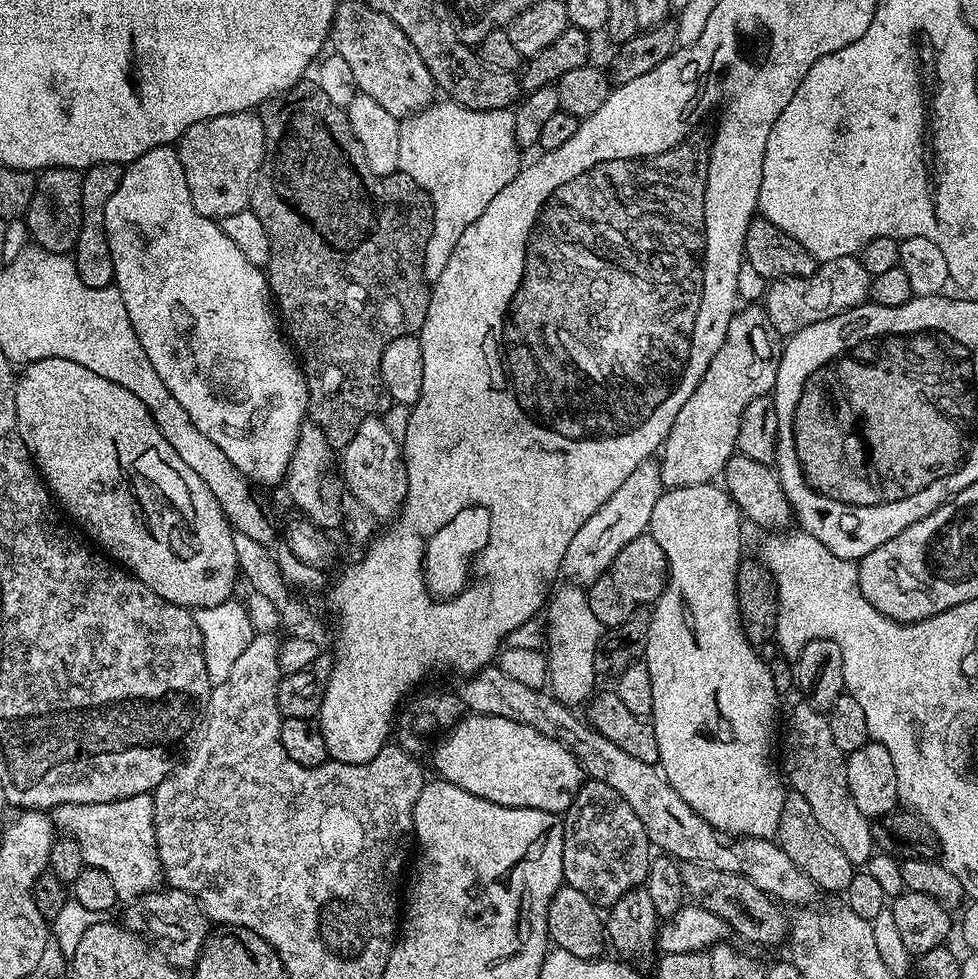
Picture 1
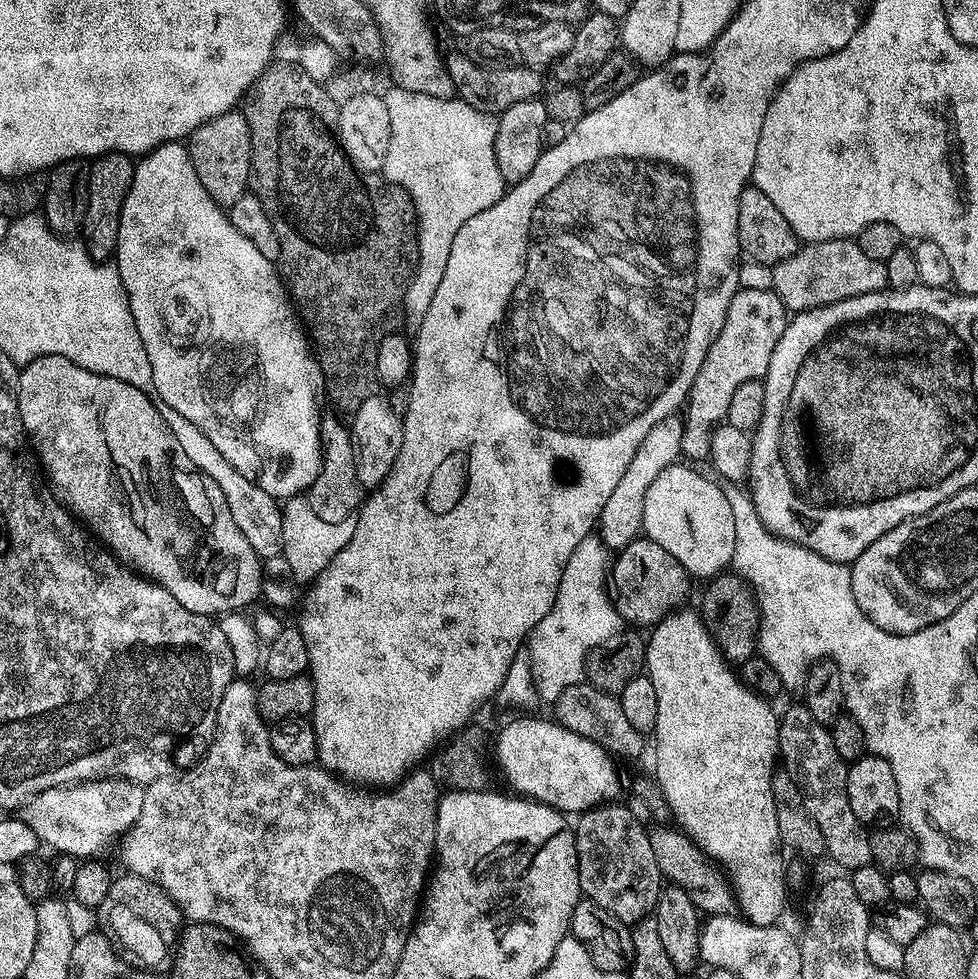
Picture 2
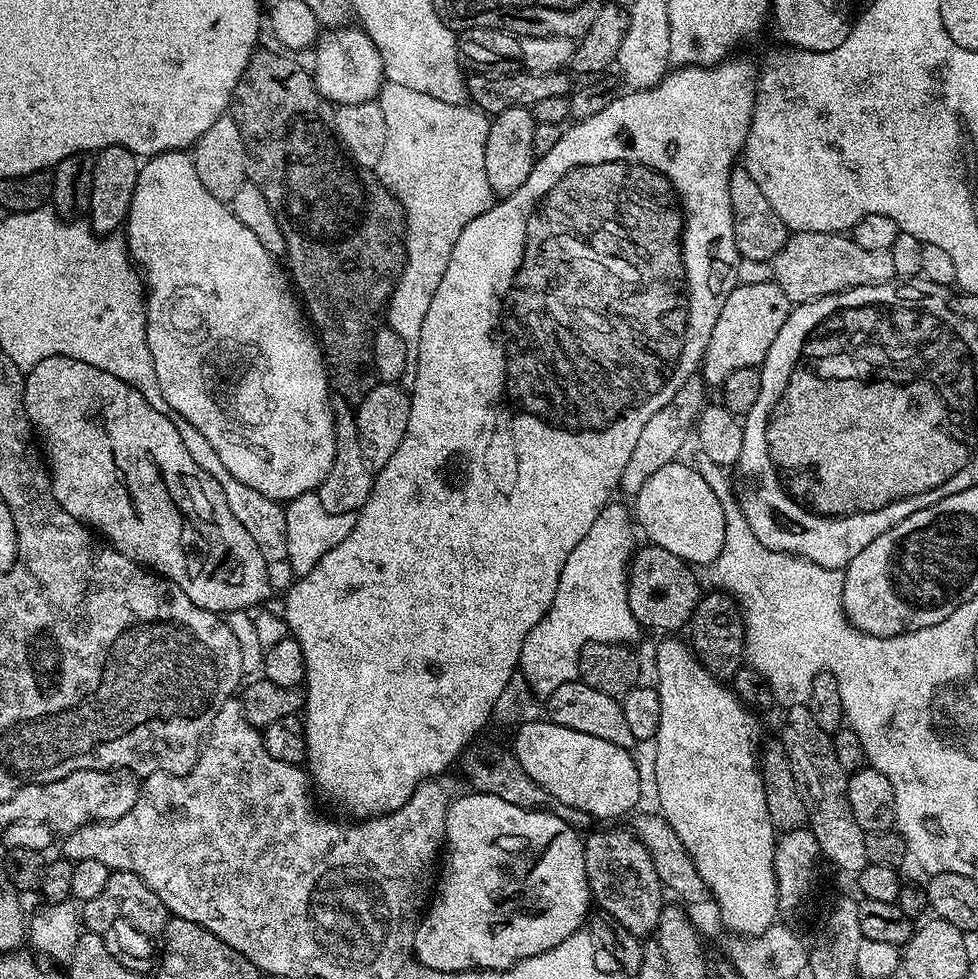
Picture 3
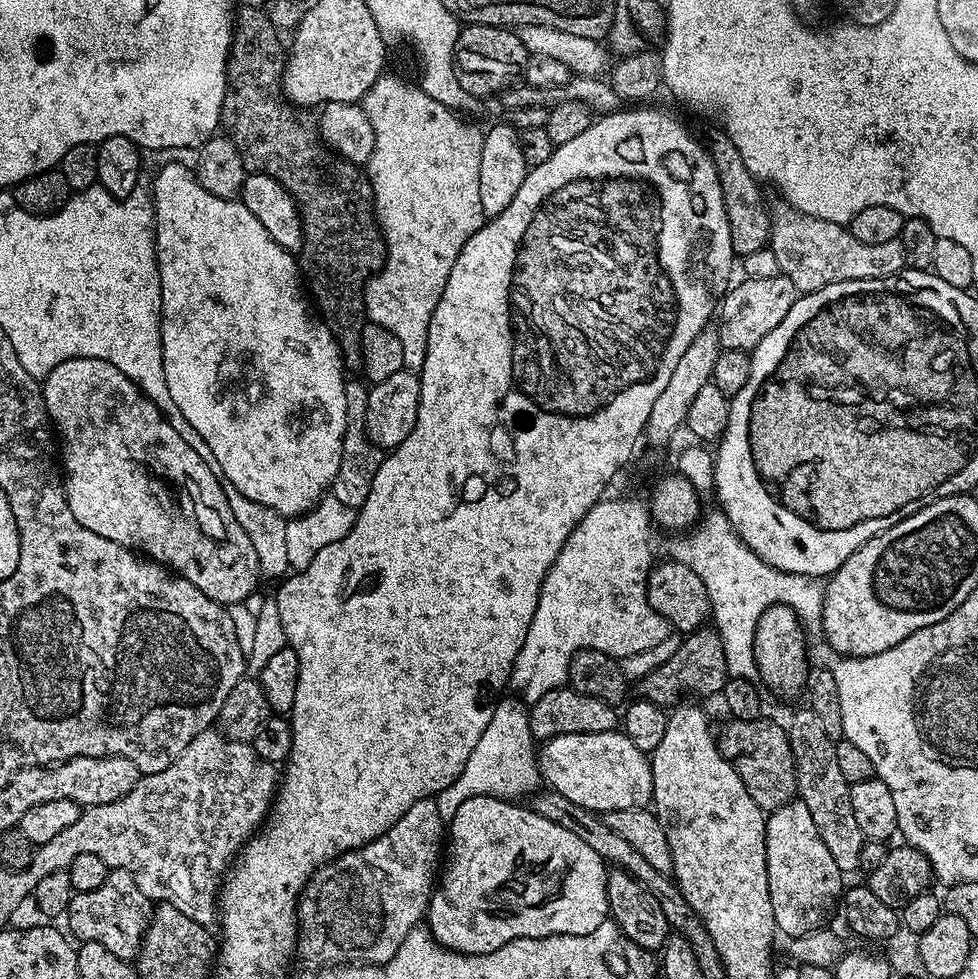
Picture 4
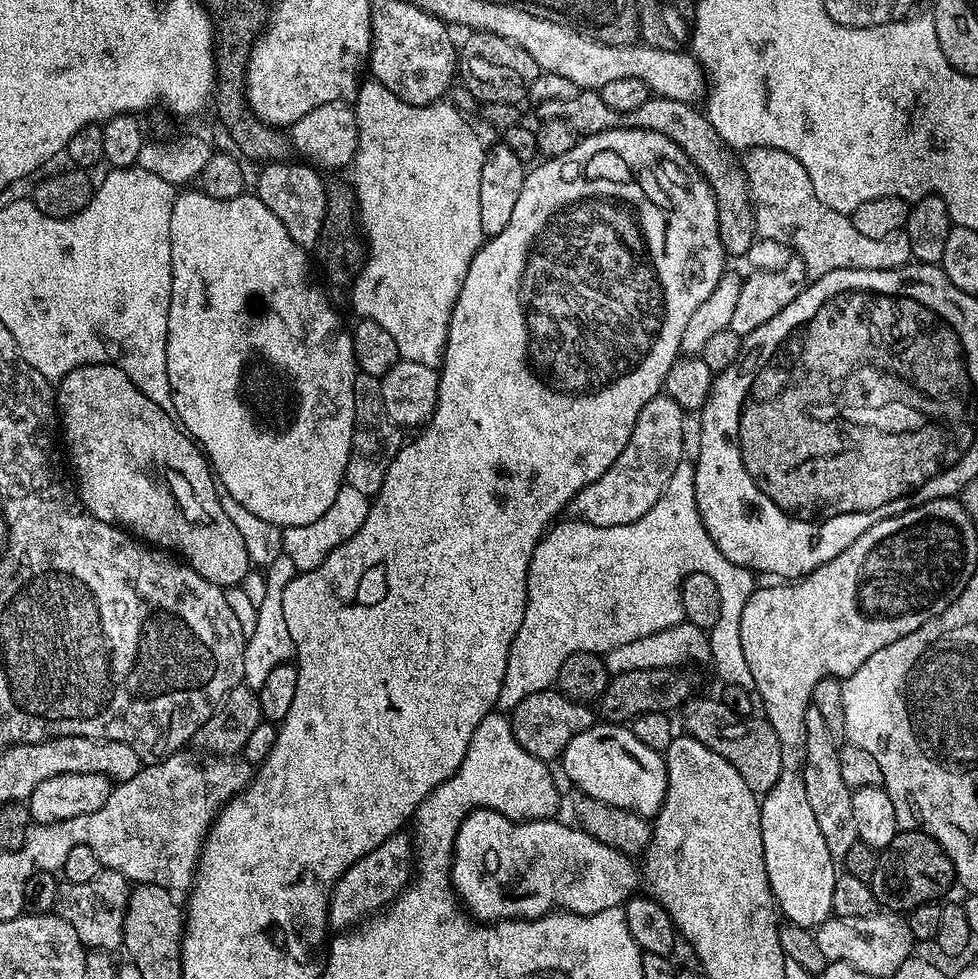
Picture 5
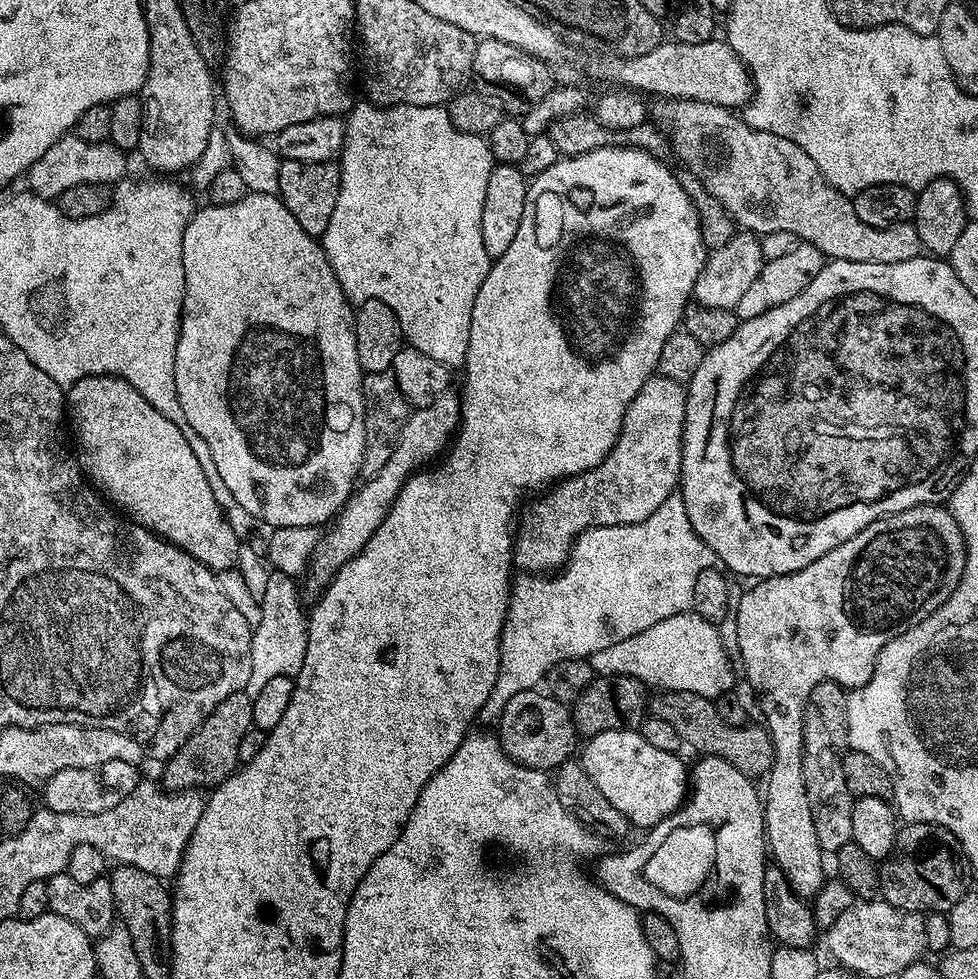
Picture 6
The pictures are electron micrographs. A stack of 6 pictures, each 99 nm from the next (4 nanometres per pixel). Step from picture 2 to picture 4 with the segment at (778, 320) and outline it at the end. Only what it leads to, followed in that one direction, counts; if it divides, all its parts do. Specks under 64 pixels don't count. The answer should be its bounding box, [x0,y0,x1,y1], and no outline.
[718,275,798,353]

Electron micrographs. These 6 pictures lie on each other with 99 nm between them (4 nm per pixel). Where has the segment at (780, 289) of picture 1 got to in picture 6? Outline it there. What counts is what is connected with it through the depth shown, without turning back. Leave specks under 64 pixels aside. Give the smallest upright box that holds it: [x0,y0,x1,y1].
[654,98,922,262]

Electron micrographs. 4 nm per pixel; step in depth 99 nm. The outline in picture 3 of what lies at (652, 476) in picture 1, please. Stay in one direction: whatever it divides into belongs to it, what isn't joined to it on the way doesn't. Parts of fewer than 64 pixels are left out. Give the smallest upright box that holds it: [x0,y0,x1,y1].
[619,375,706,494]

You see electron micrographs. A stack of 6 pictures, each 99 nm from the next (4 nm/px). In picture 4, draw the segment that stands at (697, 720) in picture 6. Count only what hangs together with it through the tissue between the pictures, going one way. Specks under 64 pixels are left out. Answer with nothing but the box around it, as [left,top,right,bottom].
[719,718,797,813]

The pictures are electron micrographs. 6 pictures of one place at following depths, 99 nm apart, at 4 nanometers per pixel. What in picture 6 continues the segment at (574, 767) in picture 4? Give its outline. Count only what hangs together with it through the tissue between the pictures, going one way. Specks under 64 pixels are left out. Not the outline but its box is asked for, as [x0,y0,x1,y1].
[578,728,690,830]

